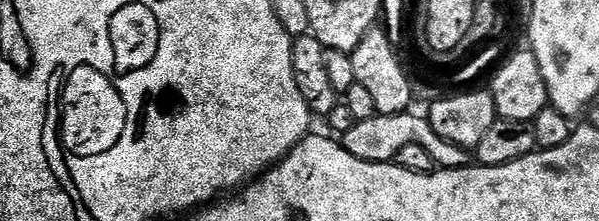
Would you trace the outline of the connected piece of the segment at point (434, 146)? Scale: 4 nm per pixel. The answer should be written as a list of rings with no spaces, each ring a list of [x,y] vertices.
[[[416,111],[398,115],[377,113],[370,119],[356,121],[342,135],[342,144],[346,151],[350,151],[350,155],[354,155],[354,159],[362,159],[366,163],[375,165],[395,162],[398,151],[402,151],[402,147],[411,145],[430,151],[430,159],[434,159],[434,163],[440,169],[463,169],[470,161],[469,150],[450,143],[450,139],[442,139],[442,135],[438,135],[438,131],[434,131],[434,127],[430,127],[427,116],[420,114],[419,117]]]

